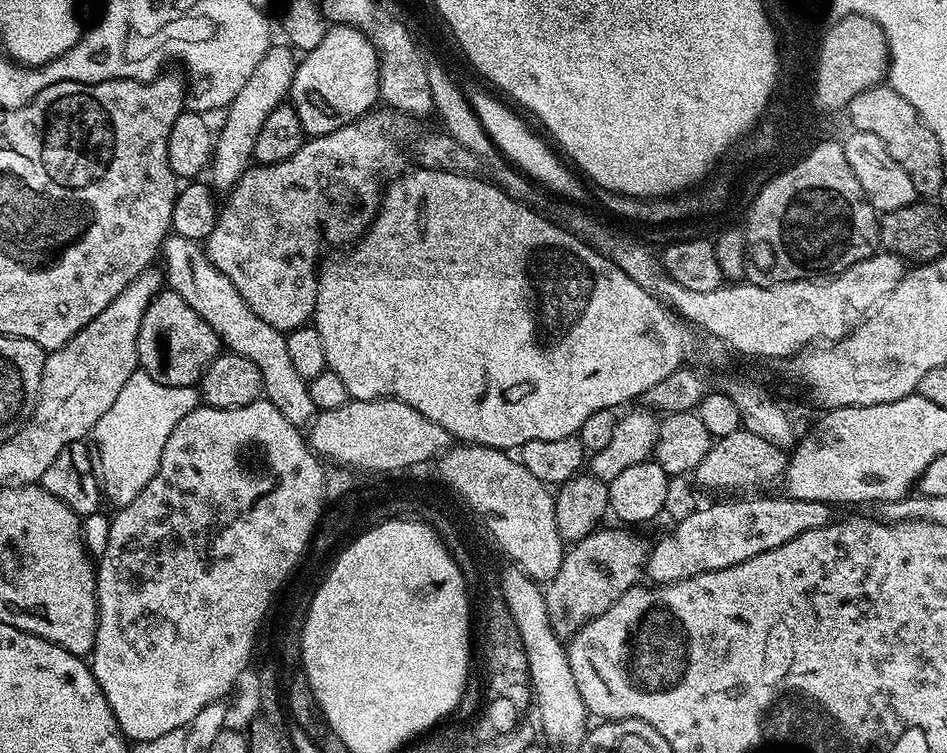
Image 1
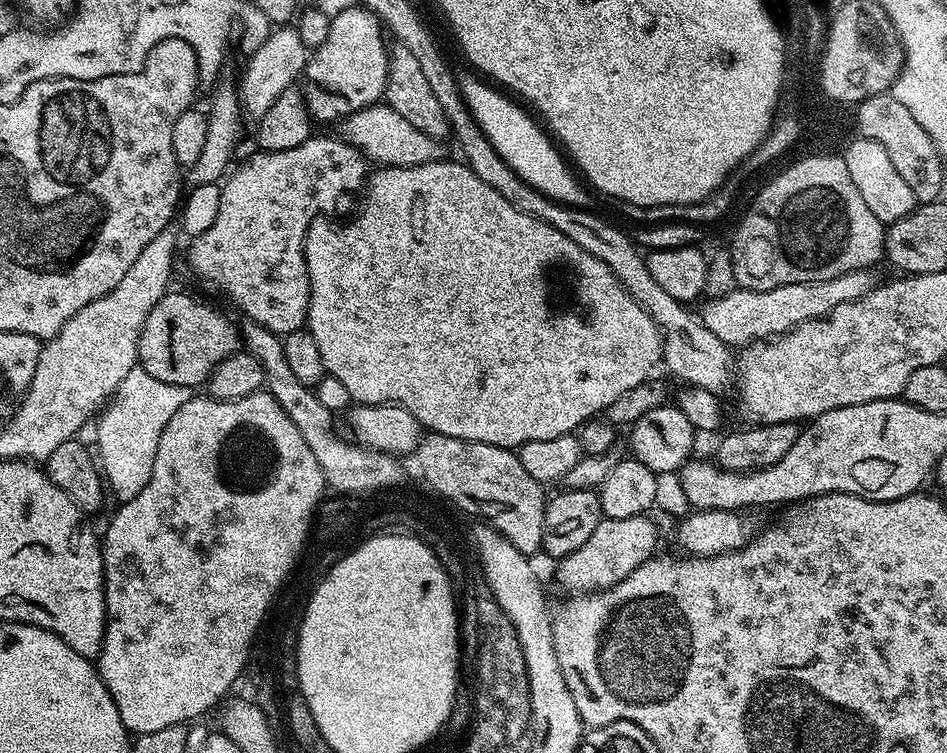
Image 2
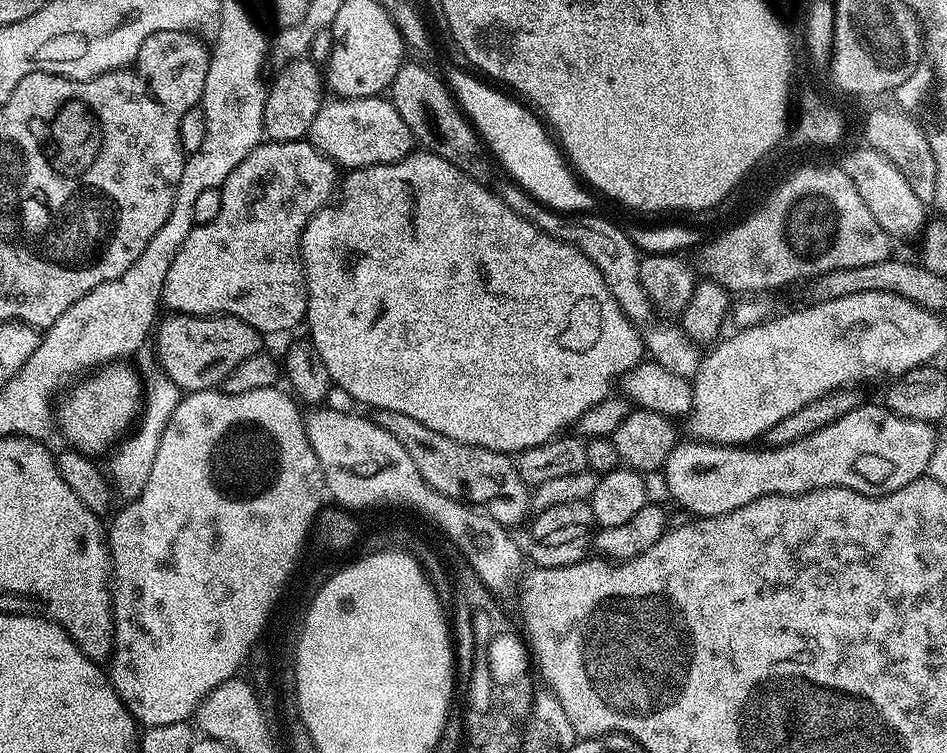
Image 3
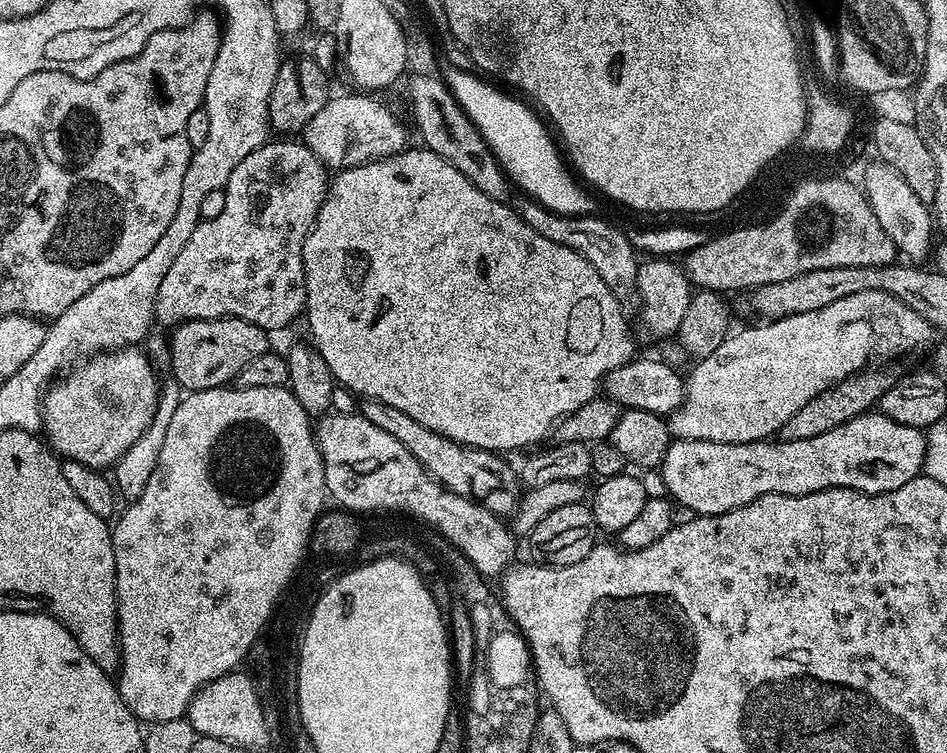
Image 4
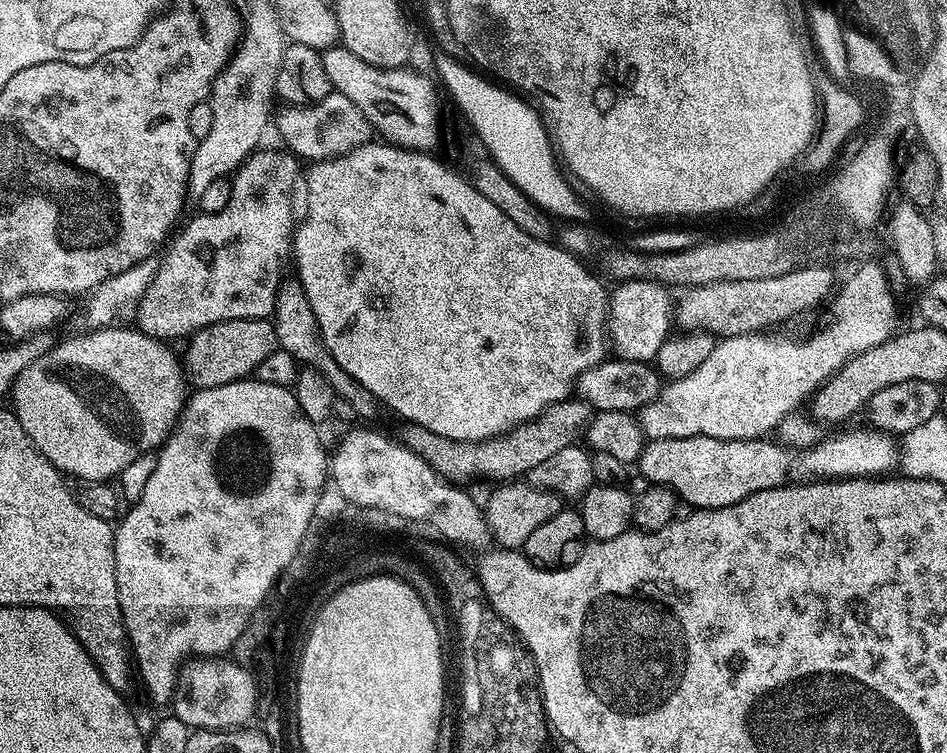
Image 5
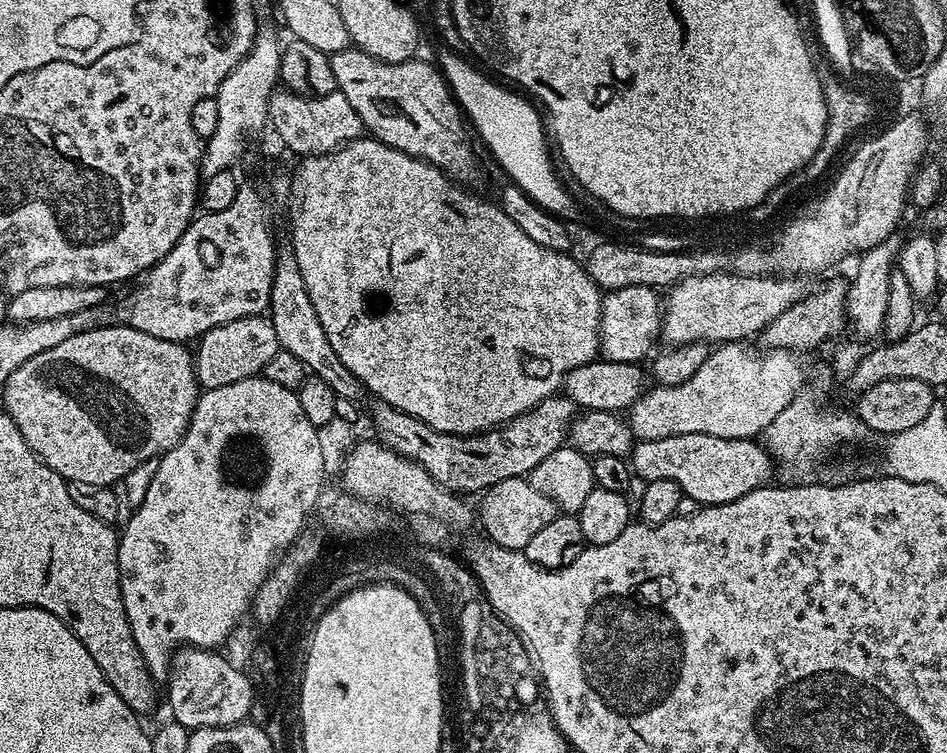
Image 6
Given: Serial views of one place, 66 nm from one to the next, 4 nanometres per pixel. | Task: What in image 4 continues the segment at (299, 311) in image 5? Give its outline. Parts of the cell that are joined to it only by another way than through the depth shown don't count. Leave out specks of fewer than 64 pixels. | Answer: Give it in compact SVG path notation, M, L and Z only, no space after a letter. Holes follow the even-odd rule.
M365 399L358 408L359 415L366 418L366 422L374 422L378 430L386 430L420 465L426 469L434 479L444 488L450 489L454 494L467 496L477 502L483 501L483 496L491 492L504 492L514 484L514 472L508 469L508 464L503 455L488 452L484 448L469 448L466 444L459 444L434 430L426 430L422 422L414 422L410 414L402 414L402 410L394 410L394 406L386 406L378 400Z

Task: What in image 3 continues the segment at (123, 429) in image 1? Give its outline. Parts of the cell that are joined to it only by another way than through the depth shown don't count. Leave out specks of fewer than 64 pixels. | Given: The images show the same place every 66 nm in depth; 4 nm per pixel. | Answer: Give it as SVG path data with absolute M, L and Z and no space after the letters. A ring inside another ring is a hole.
M145 342L134 357L135 367L146 391L142 396L142 411L138 416L133 436L125 435L115 445L112 456L112 472L110 468L110 483L117 497L127 502L137 500L146 490L146 478L150 478L150 470L154 467L154 454L158 454L158 442L162 442L162 430L166 430L166 422L170 422L170 414L180 404L182 390L160 368L160 362L151 343ZM140 424L140 425L139 425ZM116 450L116 453L114 453Z

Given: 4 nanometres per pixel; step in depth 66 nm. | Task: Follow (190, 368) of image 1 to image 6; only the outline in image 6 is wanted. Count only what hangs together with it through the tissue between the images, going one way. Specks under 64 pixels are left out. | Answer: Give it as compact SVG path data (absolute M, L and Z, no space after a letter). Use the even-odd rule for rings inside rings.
M267 315L247 316L234 322L226 322L222 326L214 326L214 330L200 337L194 348L197 385L207 390L259 376L263 373L266 362L270 362L270 358L274 358L279 349L278 337Z

